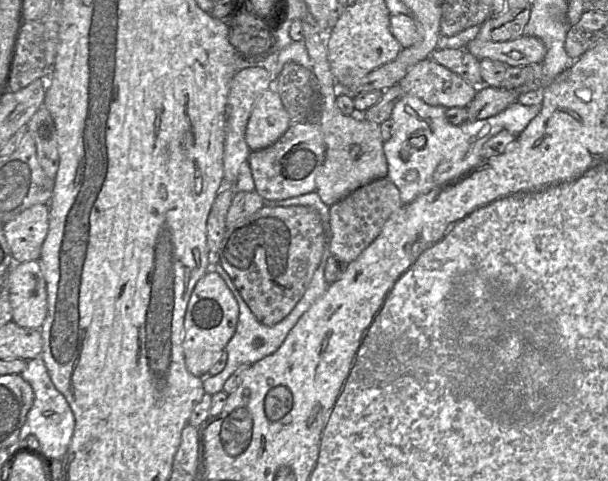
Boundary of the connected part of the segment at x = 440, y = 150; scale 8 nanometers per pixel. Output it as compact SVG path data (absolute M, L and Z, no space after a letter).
M405 94L395 104L390 117L394 133L383 143L388 164L387 178L399 189L403 204L411 203L420 195L471 171L483 161L482 148L491 137L503 130L519 135L541 107L541 104L525 106L514 102L492 117L453 125L446 119L447 108L431 106L414 95Z

